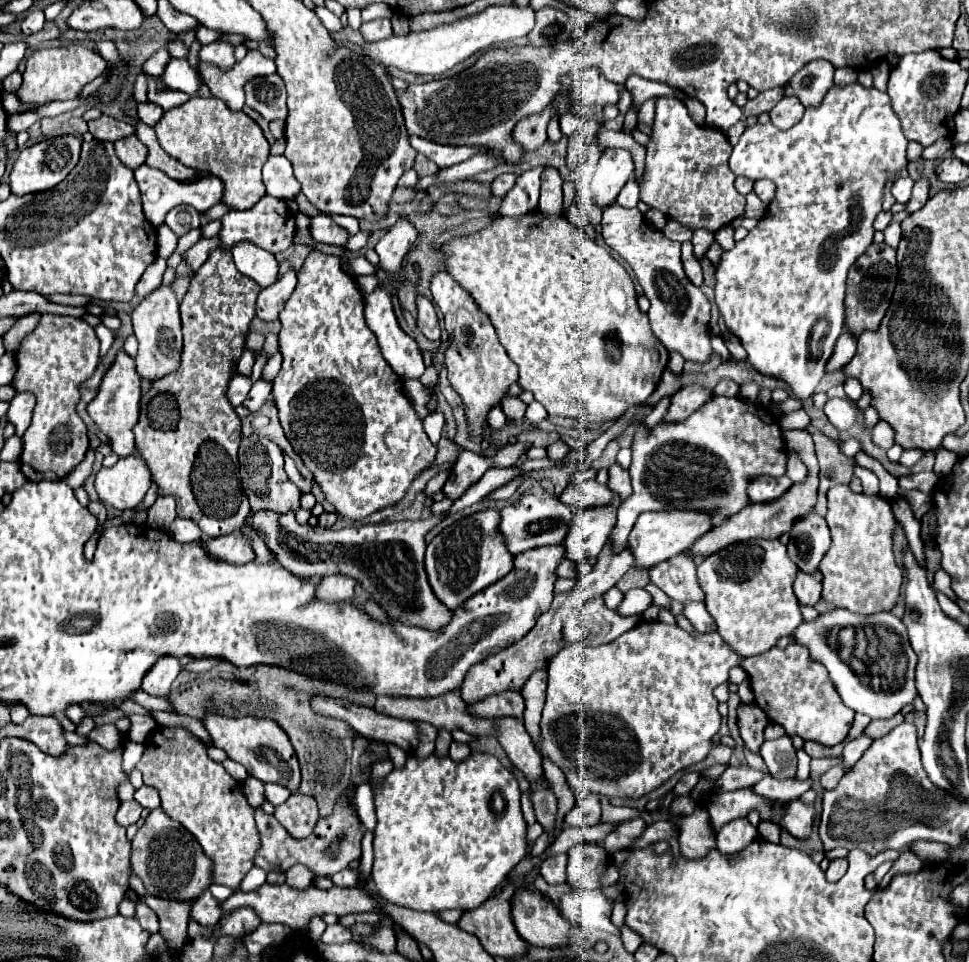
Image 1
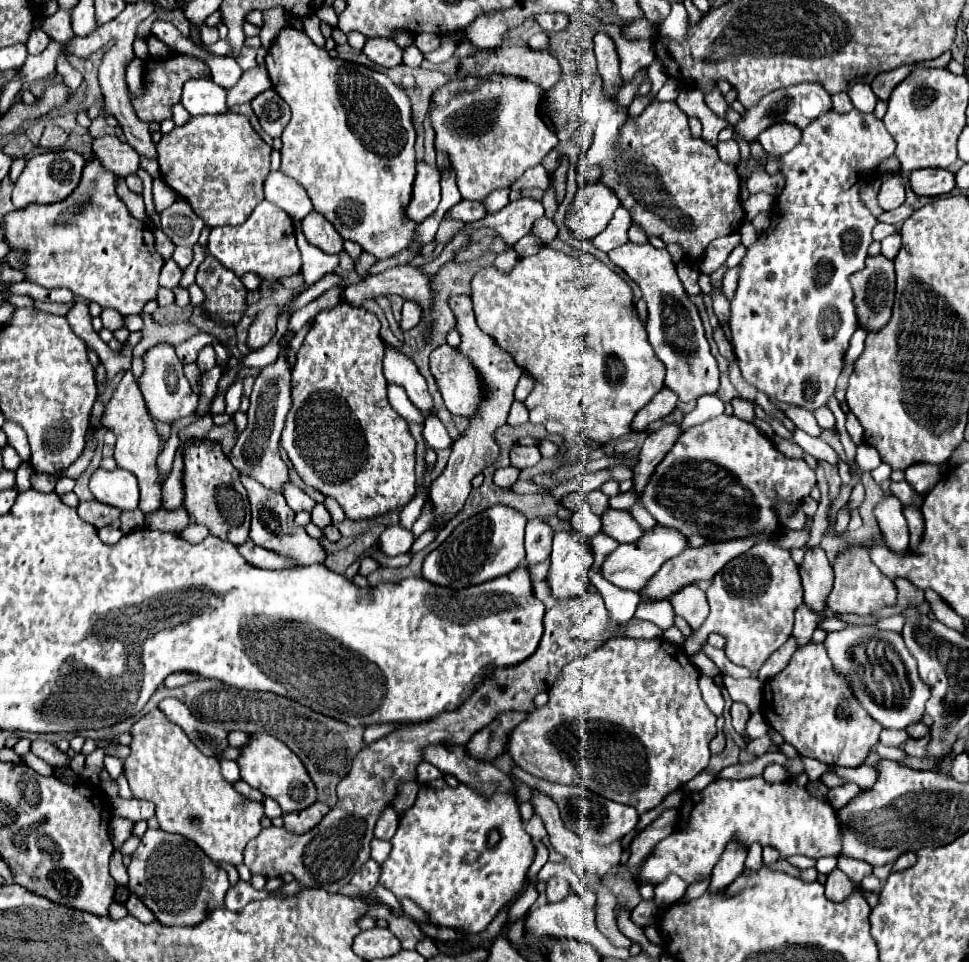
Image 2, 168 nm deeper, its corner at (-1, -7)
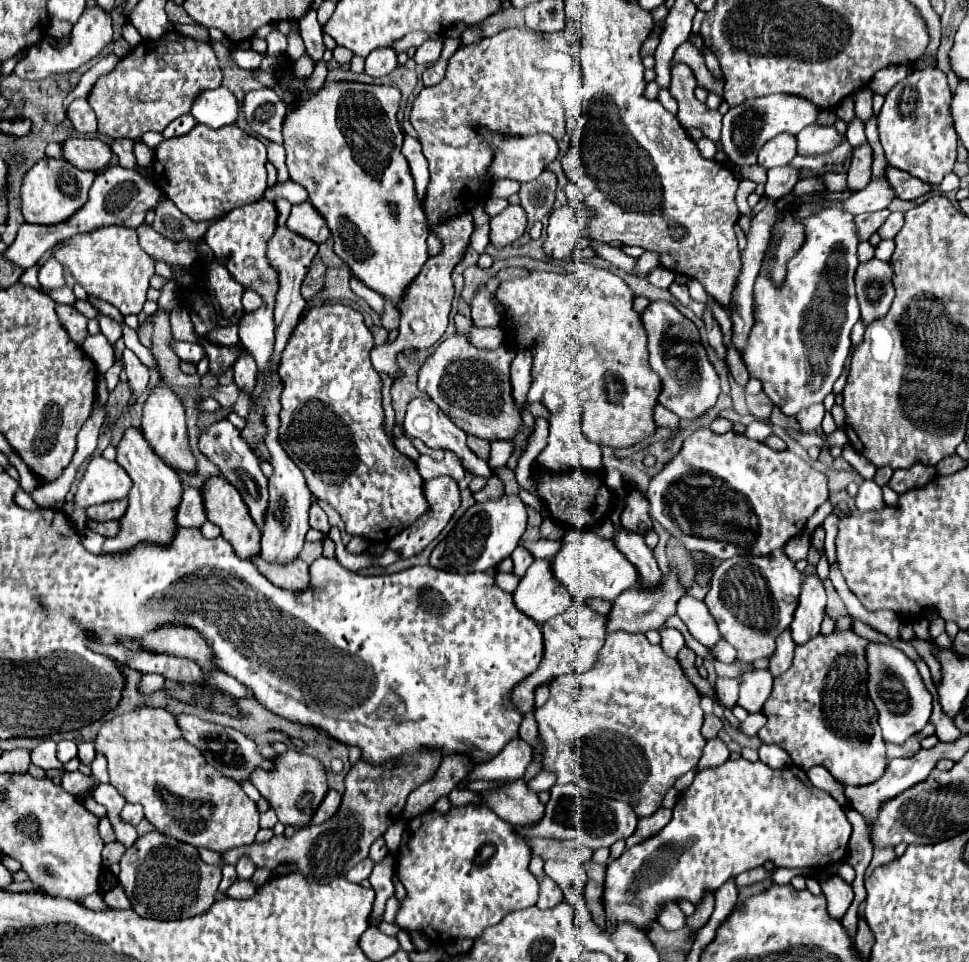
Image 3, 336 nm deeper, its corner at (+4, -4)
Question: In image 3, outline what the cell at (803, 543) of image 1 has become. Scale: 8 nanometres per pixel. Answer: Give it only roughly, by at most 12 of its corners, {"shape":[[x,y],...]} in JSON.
{"shape":[[805,574],[791,622],[795,644],[819,632],[825,588],[817,574]]}

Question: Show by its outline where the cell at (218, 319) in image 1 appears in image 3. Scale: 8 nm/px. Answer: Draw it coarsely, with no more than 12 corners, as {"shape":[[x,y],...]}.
{"shape":[[223,476],[201,486],[207,520],[239,558],[261,550],[261,530]]}

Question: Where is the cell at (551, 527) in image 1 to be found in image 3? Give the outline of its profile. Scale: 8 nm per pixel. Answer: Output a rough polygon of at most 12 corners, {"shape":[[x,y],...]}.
{"shape":[[519,544],[511,558],[515,574],[523,576],[533,564],[533,554]]}

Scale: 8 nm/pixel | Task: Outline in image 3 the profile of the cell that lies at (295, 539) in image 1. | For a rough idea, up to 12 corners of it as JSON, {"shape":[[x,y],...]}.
{"shape":[[229,420],[203,430],[199,448],[239,490],[263,528],[269,482]]}

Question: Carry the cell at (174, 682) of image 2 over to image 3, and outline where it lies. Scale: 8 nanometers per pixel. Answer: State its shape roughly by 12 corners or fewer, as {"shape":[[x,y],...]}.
{"shape":[[143,674],[139,692],[153,694],[165,686],[161,674]]}

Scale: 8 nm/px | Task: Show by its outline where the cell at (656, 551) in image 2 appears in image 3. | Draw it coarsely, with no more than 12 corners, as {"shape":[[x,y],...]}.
{"shape":[[569,530],[555,578],[577,604],[639,582],[613,540]]}

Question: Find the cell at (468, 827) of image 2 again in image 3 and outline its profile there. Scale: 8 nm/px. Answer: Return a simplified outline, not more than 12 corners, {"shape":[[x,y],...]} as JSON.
{"shape":[[483,804],[411,818],[397,924],[475,940],[537,902]]}

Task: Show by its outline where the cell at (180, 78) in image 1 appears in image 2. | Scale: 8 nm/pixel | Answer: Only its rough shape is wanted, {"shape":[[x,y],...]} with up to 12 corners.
{"shape":[[206,79],[186,81],[190,115],[230,111],[226,91]]}

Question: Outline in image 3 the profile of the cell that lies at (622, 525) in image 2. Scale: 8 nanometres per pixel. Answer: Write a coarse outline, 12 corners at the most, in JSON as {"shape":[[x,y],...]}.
{"shape":[[627,528],[617,548],[641,570],[641,586],[655,586],[661,570],[643,536]]}

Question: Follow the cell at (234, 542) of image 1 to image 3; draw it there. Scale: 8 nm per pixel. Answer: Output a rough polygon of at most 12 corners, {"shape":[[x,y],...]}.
{"shape":[[301,558],[251,562],[263,576],[289,590],[305,590],[309,566]]}

